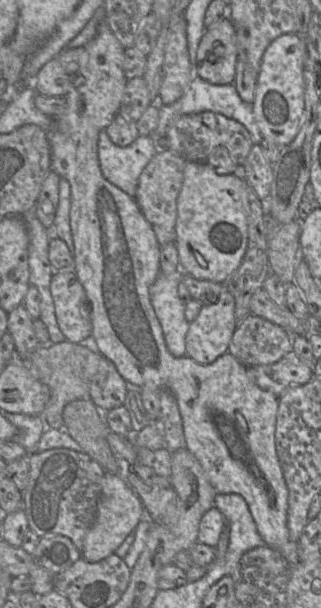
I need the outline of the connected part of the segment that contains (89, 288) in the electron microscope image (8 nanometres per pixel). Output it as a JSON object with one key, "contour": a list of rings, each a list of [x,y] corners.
{"contour":[[[106,21],[101,22],[98,27],[96,36],[84,45],[87,54],[87,63],[85,67],[81,67],[73,77],[73,88],[64,96],[66,99],[66,108],[64,112],[55,118],[55,123],[52,131],[48,134],[50,146],[51,171],[58,174],[61,178],[66,179],[70,184],[71,191],[71,206],[70,206],[70,230],[74,244],[74,261],[72,269],[75,272],[79,282],[84,288],[90,307],[90,320],[92,325],[92,335],[90,344],[105,358],[113,362],[117,371],[123,379],[141,389],[143,386],[148,386],[156,393],[162,389],[168,389],[176,398],[178,409],[183,424],[183,432],[186,441],[186,448],[198,460],[204,473],[206,474],[210,484],[220,494],[239,494],[246,501],[250,513],[254,519],[257,531],[265,545],[277,550],[289,565],[294,565],[298,562],[298,544],[292,542],[289,537],[287,527],[287,508],[288,508],[288,489],[283,477],[283,472],[277,457],[275,445],[275,428],[279,398],[273,393],[261,389],[253,380],[249,367],[238,361],[229,352],[219,356],[210,364],[199,364],[187,355],[182,357],[173,356],[167,349],[161,325],[156,317],[154,308],[151,304],[149,289],[160,274],[160,247],[156,235],[142,214],[135,199],[127,195],[124,191],[110,183],[103,176],[99,159],[98,159],[98,138],[99,133],[105,130],[113,121],[115,116],[120,112],[121,100],[124,89],[127,83],[127,78],[123,70],[124,47],[119,43],[113,32],[110,30]]]}

